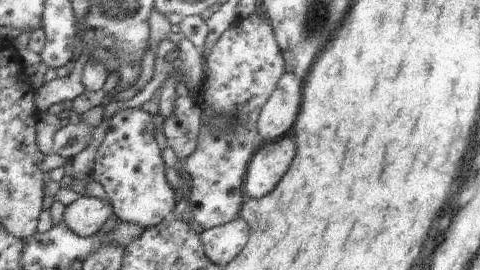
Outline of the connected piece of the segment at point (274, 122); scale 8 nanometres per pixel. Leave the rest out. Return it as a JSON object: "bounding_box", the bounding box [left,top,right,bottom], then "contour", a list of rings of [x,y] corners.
{"bounding_box":[255,73,302,142],"contour":[[[283,73],[277,86],[261,106],[255,130],[262,142],[290,135],[290,128],[299,112],[302,83],[293,74]]]}

